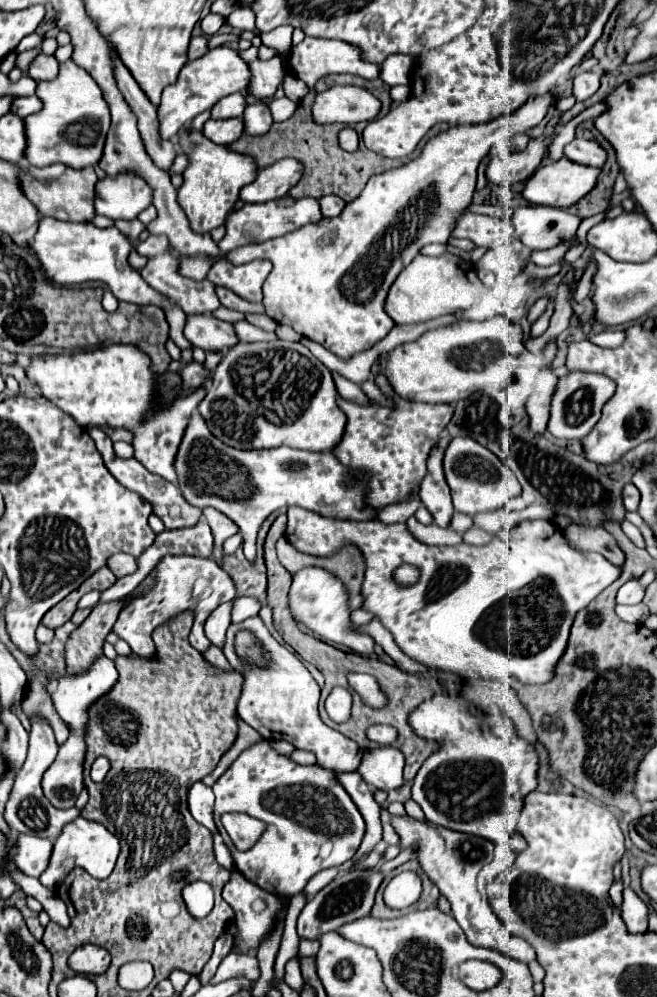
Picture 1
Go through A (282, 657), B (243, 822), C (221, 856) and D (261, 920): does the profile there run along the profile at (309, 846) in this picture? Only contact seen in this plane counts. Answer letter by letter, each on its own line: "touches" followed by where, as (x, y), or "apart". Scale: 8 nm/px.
A: touches (326, 768)
B: touches (229, 835)
C: touches (227, 848)
D: touches (256, 885)

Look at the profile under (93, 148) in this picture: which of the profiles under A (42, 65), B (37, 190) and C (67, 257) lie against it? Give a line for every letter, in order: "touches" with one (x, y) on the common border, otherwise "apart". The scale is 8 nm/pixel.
A: touches (53, 78)
B: touches (60, 164)
C: apart

